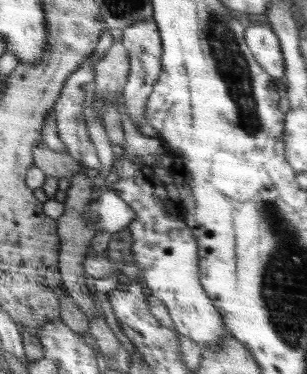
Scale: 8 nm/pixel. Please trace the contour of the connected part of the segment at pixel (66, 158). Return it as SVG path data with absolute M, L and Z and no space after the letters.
M39 143L33 151L34 165L37 166L47 176L55 177L58 180L72 179L73 175L77 175L83 166L81 163L73 160L68 153L61 154L51 151L46 147L45 143Z

